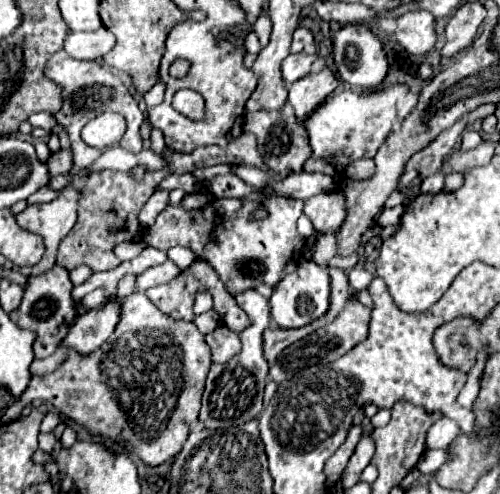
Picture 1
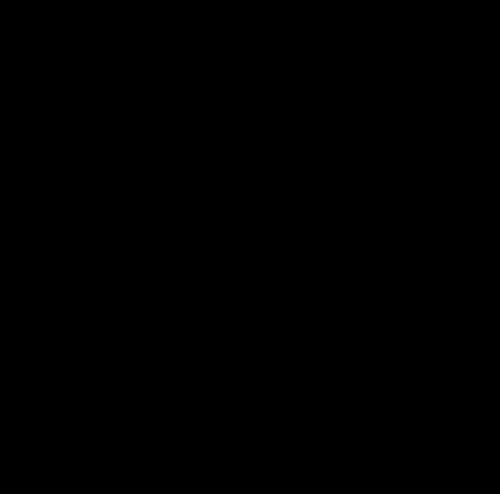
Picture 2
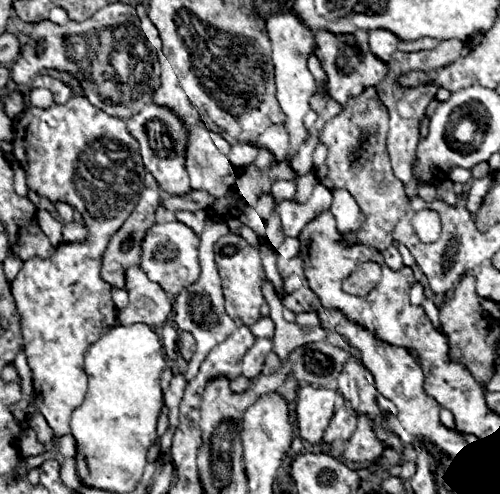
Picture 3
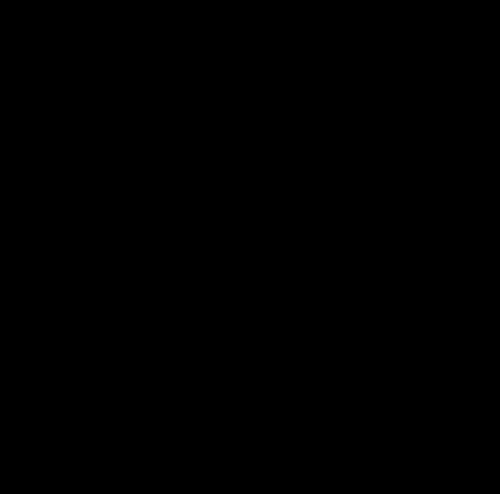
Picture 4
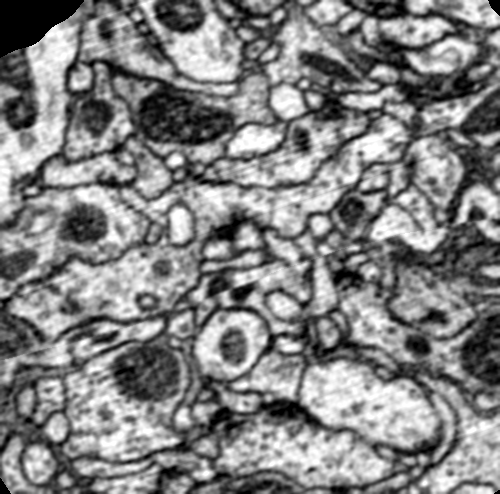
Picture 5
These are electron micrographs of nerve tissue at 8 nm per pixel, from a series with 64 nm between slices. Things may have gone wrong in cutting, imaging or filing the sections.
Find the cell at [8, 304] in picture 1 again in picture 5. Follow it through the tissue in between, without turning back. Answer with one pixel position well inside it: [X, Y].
[80, 77]

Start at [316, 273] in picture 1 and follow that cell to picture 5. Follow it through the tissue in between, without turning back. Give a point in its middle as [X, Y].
[227, 347]

